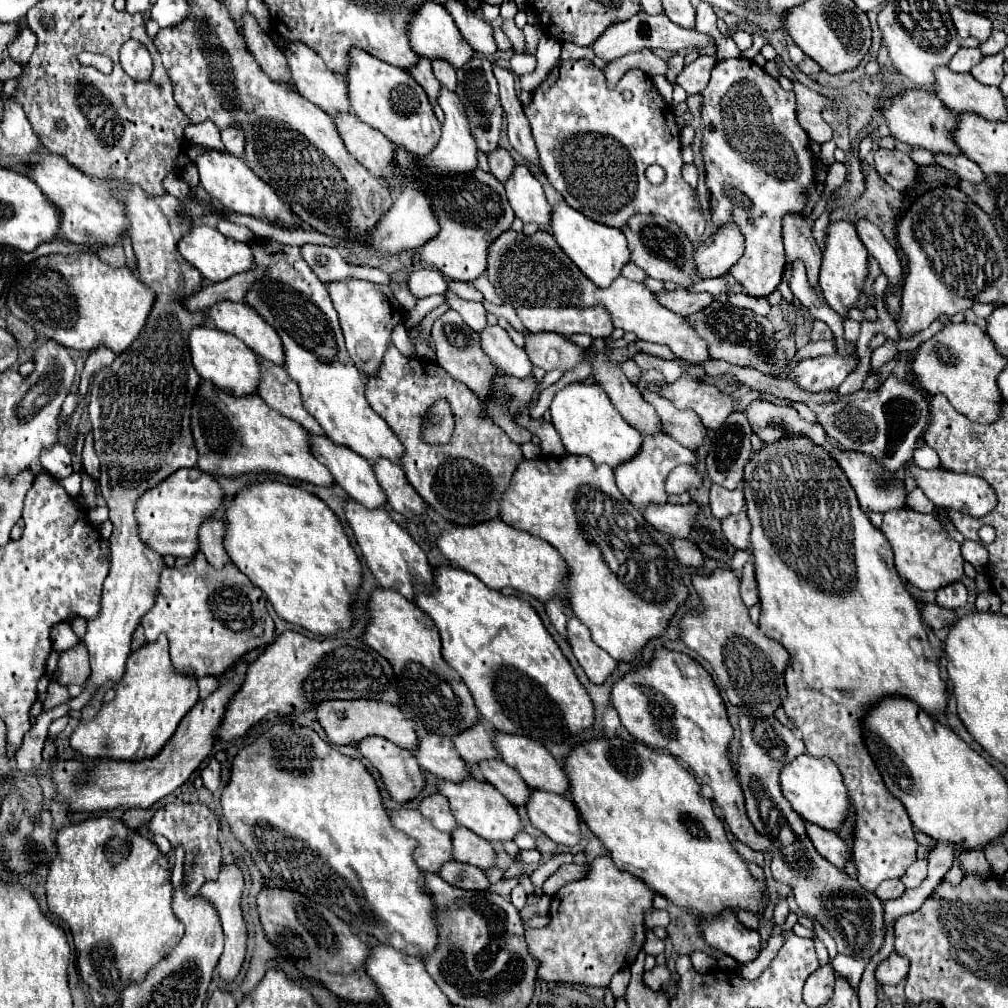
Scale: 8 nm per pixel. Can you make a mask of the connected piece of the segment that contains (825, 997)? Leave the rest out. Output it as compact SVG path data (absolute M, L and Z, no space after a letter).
M831 963L821 965L815 973L809 975L809 979L803 985L803 1001L809 1007L821 1007L825 1005L833 995L835 985L835 971Z

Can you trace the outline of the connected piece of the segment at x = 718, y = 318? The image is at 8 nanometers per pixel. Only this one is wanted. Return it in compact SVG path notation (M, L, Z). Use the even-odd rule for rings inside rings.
M713 301L705 309L691 313L685 317L693 329L697 329L697 335L709 345L709 357L711 359L723 359L731 365L741 367L753 367L765 375L777 375L787 371L789 367L789 353L781 349L781 343L773 341L773 325L767 317L755 315L753 311L731 307L721 301Z

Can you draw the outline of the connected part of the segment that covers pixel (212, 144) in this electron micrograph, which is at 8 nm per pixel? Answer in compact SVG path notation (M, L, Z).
M205 121L199 125L191 127L191 141L195 145L205 145L209 149L217 149L218 151L225 151L223 143L219 139L219 129L215 127L213 121Z

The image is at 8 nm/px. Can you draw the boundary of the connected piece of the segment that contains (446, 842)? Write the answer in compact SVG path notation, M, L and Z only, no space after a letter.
M393 809L389 819L395 829L417 841L413 859L421 871L439 873L439 867L451 861L451 835L435 829L417 809Z

